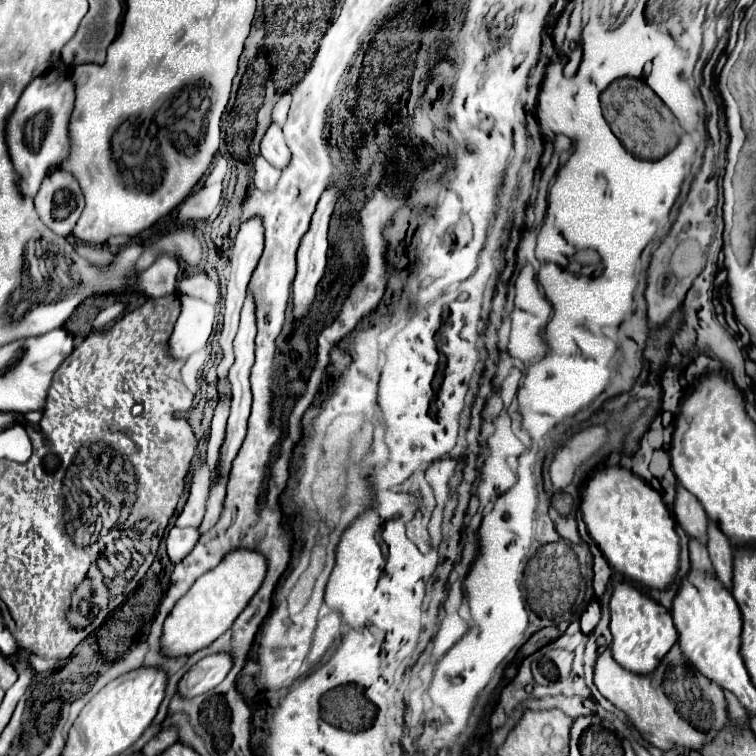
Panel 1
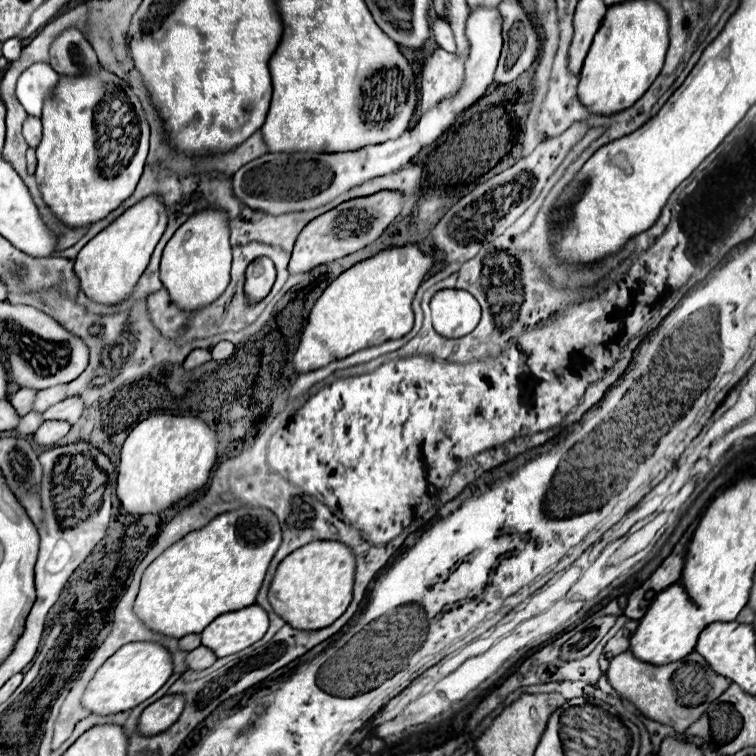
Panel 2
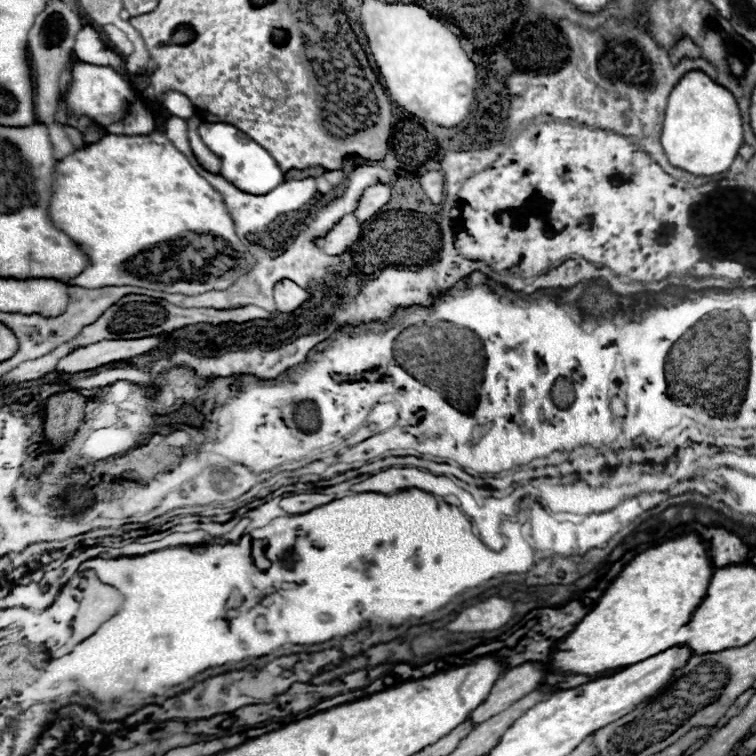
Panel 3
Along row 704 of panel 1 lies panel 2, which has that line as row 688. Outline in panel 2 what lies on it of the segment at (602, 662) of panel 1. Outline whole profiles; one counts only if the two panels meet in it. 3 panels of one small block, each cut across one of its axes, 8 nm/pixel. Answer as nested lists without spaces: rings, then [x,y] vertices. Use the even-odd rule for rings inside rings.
[[[626,650],[610,660],[610,668],[606,670],[606,674],[612,688],[628,698],[646,718],[670,724],[678,734],[692,726],[706,712],[708,704],[712,704],[732,684],[728,678],[716,674],[698,652],[692,652],[676,662],[656,666],[638,660],[630,650]]]

